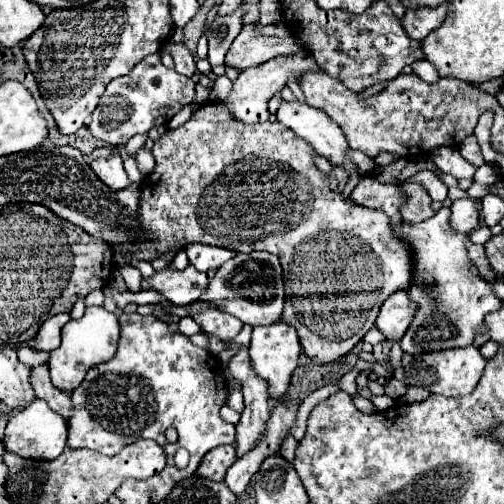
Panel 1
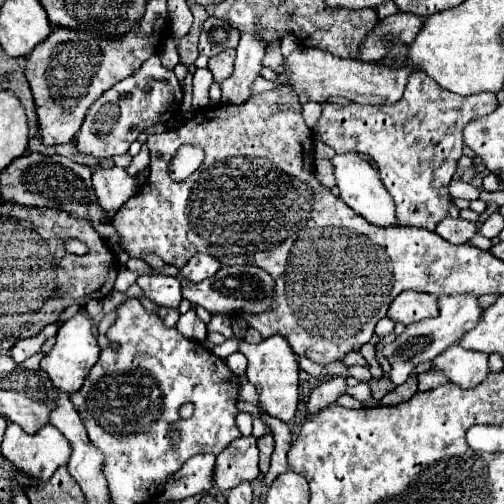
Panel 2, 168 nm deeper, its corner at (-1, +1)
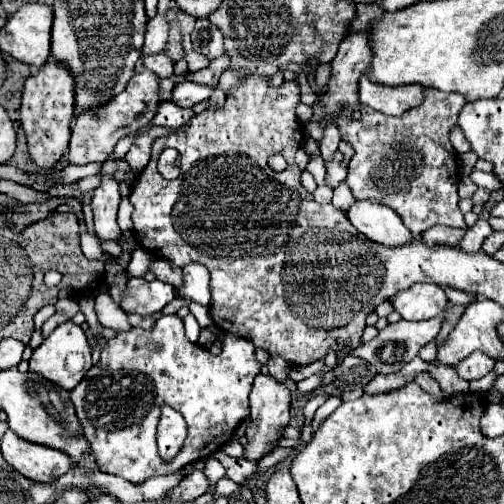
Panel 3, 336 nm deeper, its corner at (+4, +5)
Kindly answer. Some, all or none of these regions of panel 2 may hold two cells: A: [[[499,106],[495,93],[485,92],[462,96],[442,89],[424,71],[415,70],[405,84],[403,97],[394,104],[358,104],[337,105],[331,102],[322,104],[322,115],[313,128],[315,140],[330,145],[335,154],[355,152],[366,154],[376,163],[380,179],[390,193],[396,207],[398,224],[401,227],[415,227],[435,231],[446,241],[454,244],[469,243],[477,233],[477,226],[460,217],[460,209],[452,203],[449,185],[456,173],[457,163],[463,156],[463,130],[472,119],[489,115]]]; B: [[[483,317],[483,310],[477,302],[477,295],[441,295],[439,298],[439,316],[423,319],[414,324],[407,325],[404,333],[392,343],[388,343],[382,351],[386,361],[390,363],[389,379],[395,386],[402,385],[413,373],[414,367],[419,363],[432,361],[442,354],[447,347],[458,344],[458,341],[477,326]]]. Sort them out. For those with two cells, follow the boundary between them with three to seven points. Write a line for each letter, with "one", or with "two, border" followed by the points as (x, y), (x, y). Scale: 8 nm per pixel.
A: two, border (459, 216), (446, 216), (435, 227), (435, 230)
B: one

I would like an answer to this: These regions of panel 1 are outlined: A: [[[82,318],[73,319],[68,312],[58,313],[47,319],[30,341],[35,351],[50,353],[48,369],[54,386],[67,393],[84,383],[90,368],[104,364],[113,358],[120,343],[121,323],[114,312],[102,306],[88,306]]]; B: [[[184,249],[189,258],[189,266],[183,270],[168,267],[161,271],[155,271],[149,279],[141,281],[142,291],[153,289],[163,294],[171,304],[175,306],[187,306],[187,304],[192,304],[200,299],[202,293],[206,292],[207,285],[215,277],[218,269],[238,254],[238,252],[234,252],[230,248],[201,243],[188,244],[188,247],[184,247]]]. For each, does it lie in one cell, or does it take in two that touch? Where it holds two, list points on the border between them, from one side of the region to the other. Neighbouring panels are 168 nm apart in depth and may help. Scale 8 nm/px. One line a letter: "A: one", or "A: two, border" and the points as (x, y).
A: two, border (71, 320), (61, 329), (61, 341), (50, 353)
B: two, border (189, 263), (200, 271), (212, 268), (217, 269)

